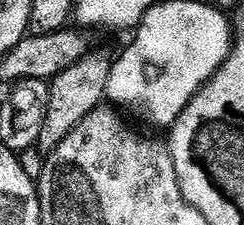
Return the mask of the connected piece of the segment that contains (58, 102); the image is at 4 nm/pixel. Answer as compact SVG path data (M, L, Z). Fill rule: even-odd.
M94 51L83 54L68 69L61 71L57 77L49 84L50 100L47 103L46 115L43 118L43 128L40 129L37 148L43 153L54 151L60 145L60 141L64 141L64 137L68 137L68 133L72 133L72 129L76 129L76 125L80 121L84 121L84 117L88 117L88 113L92 113L96 108L103 106L106 99L106 90L108 89L108 77L110 76L110 68L112 66L111 56L106 56L102 51Z

